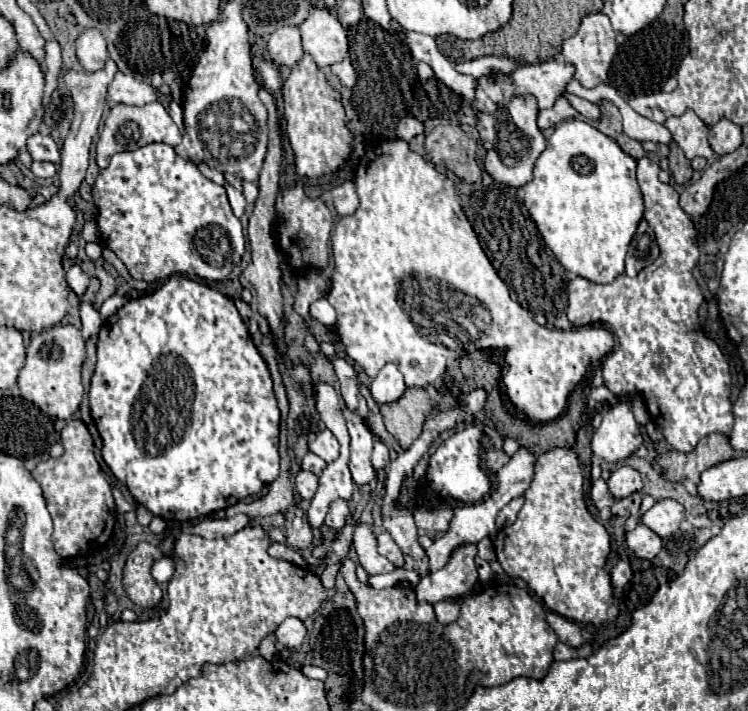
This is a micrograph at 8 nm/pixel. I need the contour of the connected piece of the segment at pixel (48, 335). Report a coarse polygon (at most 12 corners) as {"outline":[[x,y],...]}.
{"outline":[[36,336],[18,374],[22,397],[68,420],[82,402],[84,338]]}

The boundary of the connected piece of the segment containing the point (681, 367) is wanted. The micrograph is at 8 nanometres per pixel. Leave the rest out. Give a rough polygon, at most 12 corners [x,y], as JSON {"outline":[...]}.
{"outline":[[640,158],[660,256],[574,278],[568,320],[616,338],[604,386],[640,392],[676,452],[732,430],[732,376],[699,329],[692,220]]}

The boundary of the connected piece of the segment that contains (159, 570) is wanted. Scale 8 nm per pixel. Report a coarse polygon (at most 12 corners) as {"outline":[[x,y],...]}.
{"outline":[[162,556],[152,564],[156,582],[168,582],[174,562]]}

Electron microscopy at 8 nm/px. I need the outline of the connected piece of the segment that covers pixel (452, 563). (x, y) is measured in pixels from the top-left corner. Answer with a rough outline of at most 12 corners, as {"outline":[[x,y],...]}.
{"outline":[[476,544],[454,548],[444,568],[414,588],[436,604],[462,598],[478,582]]}

